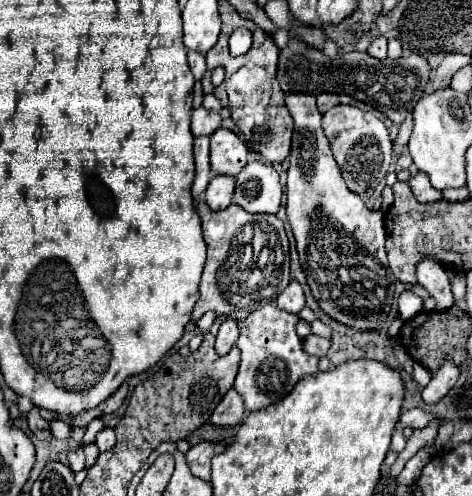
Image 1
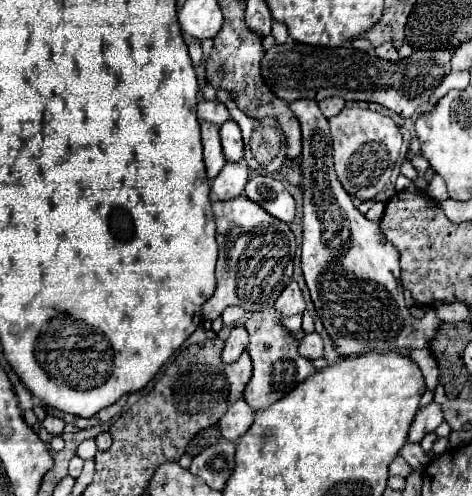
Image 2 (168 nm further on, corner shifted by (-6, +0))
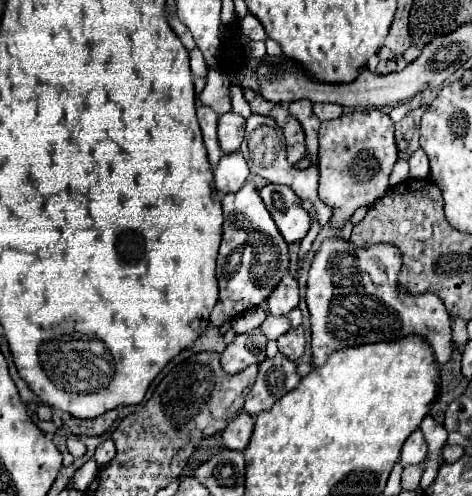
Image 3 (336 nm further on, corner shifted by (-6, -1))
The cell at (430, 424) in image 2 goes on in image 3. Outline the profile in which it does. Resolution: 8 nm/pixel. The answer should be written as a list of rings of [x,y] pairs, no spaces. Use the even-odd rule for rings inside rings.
[[[416,429],[404,443],[402,447],[402,453],[400,453],[400,463],[406,467],[406,465],[412,465],[412,463],[422,463],[424,457],[426,457],[426,451],[428,451],[428,445],[426,445],[426,439],[422,435],[420,429]]]

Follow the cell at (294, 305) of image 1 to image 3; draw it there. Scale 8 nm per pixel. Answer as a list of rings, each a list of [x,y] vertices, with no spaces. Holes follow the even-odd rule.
[[[286,275],[272,297],[268,297],[268,309],[272,315],[286,315],[298,307],[298,301],[298,283],[292,275]]]

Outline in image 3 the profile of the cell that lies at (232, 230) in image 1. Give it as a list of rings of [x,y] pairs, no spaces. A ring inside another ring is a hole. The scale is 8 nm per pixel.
[[[246,181],[238,193],[224,195],[222,211],[222,243],[216,261],[220,299],[210,315],[210,323],[216,327],[224,325],[234,315],[240,315],[250,307],[266,303],[268,295],[272,295],[280,279],[288,273],[290,263],[288,243],[284,243],[284,237],[280,235],[252,181]]]

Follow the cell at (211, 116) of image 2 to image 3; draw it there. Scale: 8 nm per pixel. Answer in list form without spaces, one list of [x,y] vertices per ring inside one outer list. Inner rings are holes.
[[[210,69],[208,79],[206,79],[206,87],[200,95],[200,103],[204,107],[210,107],[212,111],[216,111],[218,115],[224,115],[230,109],[230,97],[228,97],[228,87],[230,87],[230,79],[224,71],[220,69]]]

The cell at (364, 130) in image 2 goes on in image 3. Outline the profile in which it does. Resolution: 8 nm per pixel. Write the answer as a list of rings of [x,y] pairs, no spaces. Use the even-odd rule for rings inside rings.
[[[374,109],[366,113],[350,113],[332,121],[322,121],[320,127],[320,199],[334,207],[332,221],[344,227],[344,221],[362,205],[372,205],[388,191],[390,171],[398,161],[392,119]]]

